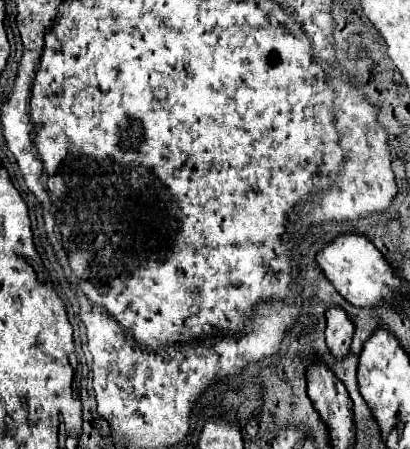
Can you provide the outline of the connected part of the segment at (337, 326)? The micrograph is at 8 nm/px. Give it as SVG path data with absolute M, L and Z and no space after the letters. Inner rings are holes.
M340 306L326 310L326 344L336 358L344 358L350 350L354 336L354 324Z

